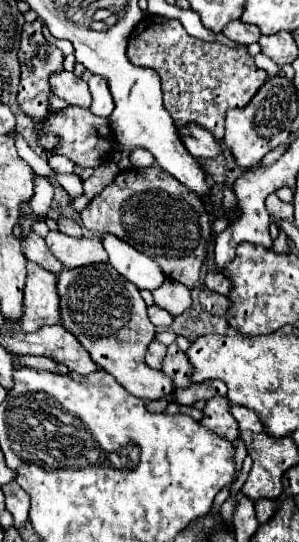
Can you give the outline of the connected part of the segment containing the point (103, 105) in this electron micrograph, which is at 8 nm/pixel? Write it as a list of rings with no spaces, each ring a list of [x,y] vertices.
[[[90,75],[88,85],[90,85],[90,93],[92,93],[90,111],[100,117],[110,117],[110,113],[114,111],[114,101],[112,101],[110,89],[106,85],[106,79],[98,77],[98,75]]]

